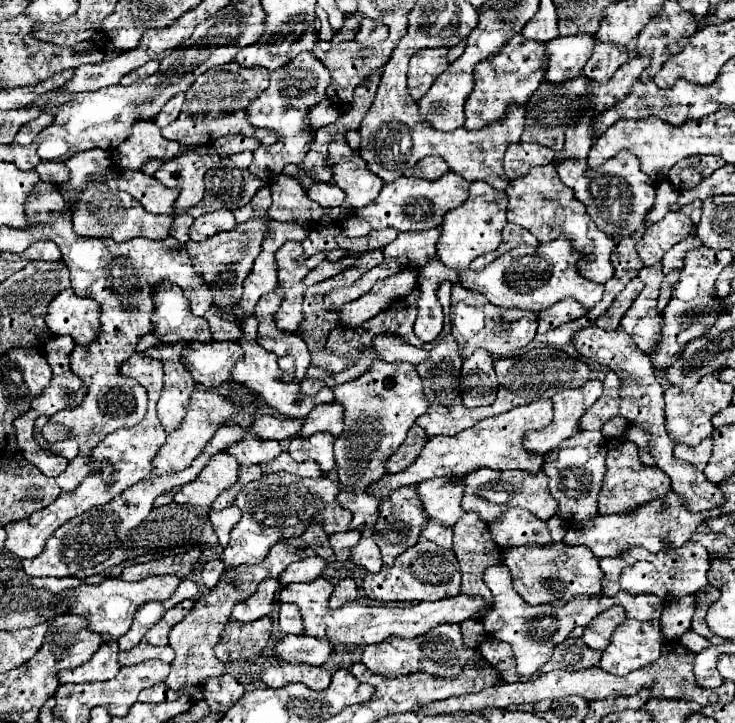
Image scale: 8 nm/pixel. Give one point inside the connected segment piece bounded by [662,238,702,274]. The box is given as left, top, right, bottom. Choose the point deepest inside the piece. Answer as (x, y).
(673, 260)

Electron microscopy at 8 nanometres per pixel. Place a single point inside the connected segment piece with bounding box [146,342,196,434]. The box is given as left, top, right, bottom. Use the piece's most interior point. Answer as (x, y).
(178, 385)

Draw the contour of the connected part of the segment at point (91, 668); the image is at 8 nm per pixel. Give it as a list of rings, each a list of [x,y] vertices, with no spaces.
[[[116,640],[104,642],[86,664],[78,668],[60,670],[56,678],[60,678],[60,684],[68,684],[68,682],[84,684],[84,682],[94,682],[94,680],[110,680],[120,670],[120,662],[116,654],[118,654],[118,642]]]

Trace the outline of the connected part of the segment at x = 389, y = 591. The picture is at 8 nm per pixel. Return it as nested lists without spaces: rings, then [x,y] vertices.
[[[420,538],[416,546],[408,548],[394,566],[382,566],[378,574],[366,574],[364,592],[372,600],[440,600],[460,594],[460,570],[452,550],[444,550],[434,542]]]

